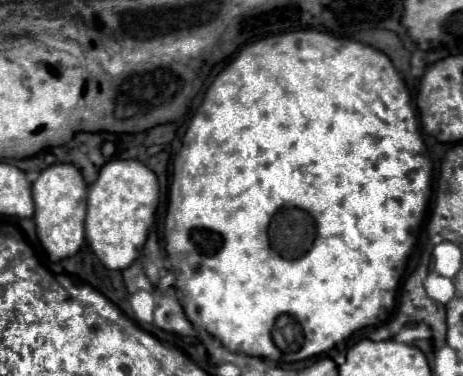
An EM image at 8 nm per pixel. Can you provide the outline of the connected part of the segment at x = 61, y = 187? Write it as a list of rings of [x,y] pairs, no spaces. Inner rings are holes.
[[[52,164],[36,178],[32,186],[32,198],[36,204],[34,222],[38,230],[38,240],[52,262],[70,258],[81,249],[85,241],[86,194],[86,182],[78,168],[72,164]]]

